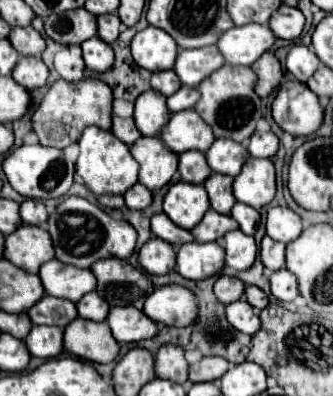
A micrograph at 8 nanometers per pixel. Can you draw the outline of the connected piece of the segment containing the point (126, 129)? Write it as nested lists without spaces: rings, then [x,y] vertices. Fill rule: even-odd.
[[[114,116],[114,126],[112,126],[112,134],[116,138],[120,138],[124,144],[132,146],[142,134],[138,132],[136,124],[134,124],[134,118],[118,118]]]

